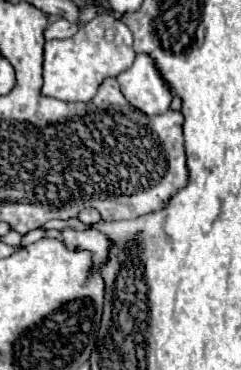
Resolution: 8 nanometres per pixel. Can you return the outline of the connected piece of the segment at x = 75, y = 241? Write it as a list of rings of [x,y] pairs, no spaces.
[[[65,228],[61,240],[67,244],[67,248],[71,250],[91,250],[93,252],[93,264],[95,270],[101,268],[101,264],[107,260],[107,250],[109,250],[109,240],[95,228],[79,232],[79,230],[71,230]]]

